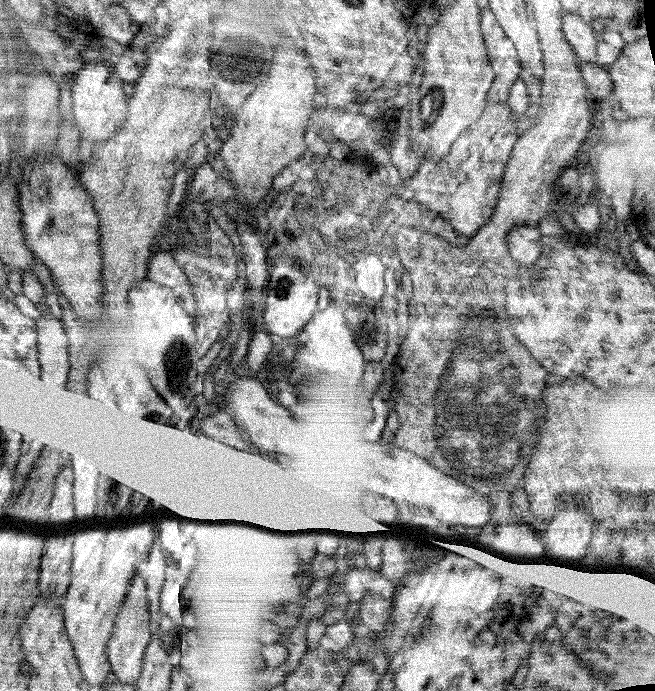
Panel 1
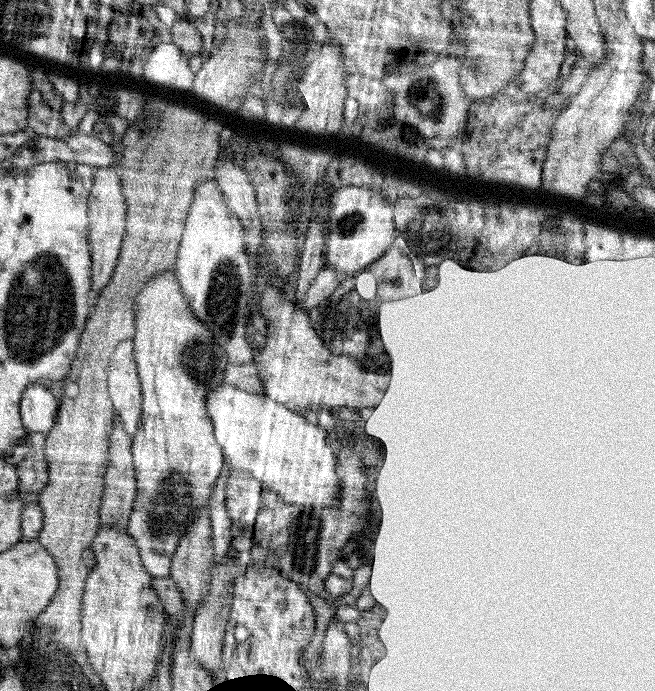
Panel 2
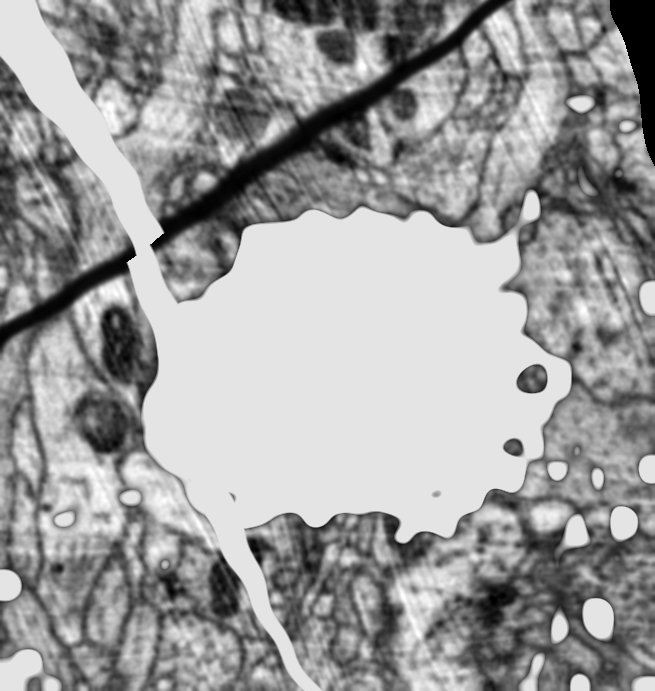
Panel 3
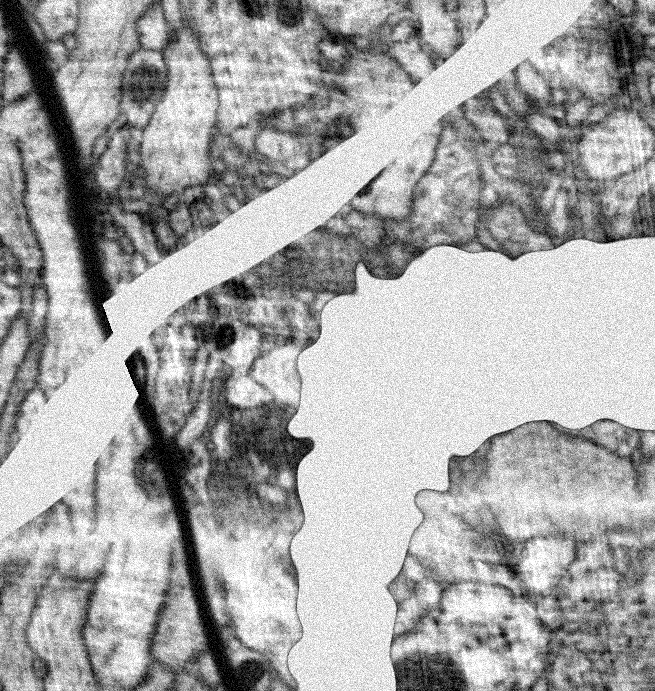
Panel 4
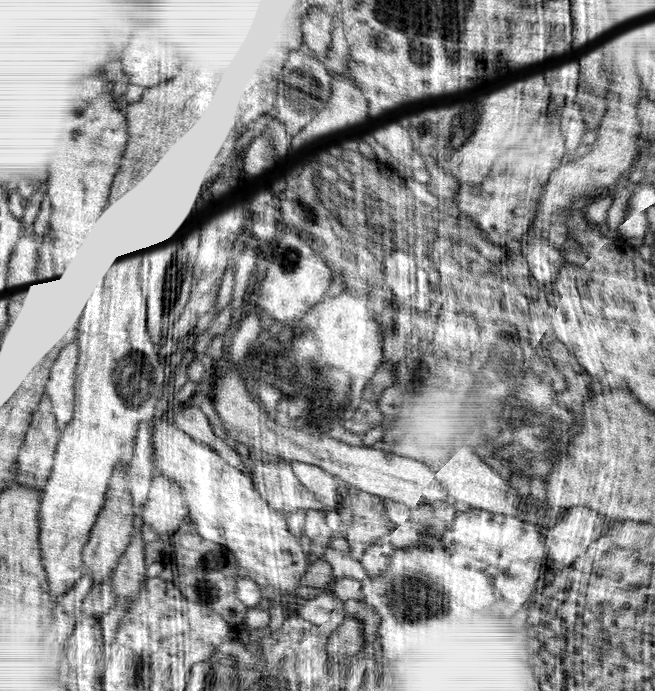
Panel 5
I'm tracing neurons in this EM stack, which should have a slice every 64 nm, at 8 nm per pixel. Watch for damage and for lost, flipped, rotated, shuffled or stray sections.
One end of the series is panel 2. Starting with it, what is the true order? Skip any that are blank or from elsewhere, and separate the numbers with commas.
2, 3, 1, 5, 4

